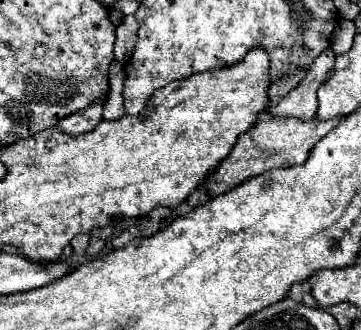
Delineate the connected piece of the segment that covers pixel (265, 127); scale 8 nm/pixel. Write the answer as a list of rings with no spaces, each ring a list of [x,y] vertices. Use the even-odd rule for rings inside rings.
[[[268,117],[268,119],[258,119],[254,127],[250,127],[244,135],[238,137],[234,149],[230,151],[230,155],[220,163],[220,167],[214,171],[214,175],[210,179],[206,179],[204,187],[198,187],[188,199],[186,203],[190,207],[200,207],[204,203],[208,203],[210,199],[228,193],[230,189],[234,189],[236,185],[244,183],[250,177],[256,177],[264,171],[270,169],[278,169],[278,167],[294,167],[294,165],[304,165],[304,161],[308,159],[312,147],[324,137],[328,135],[338,121],[342,121],[344,117],[336,117],[330,121],[318,121],[316,117],[310,121],[302,121],[298,117]]]

